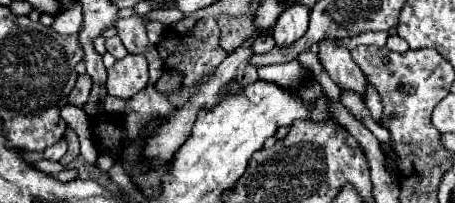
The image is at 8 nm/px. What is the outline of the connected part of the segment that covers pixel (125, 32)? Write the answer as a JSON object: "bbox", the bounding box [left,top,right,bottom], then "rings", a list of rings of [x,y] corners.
{"bbox":[115,16,163,82],"rings":[[[131,16],[131,18],[119,18],[119,22],[115,24],[115,30],[119,34],[119,38],[123,40],[125,48],[131,54],[139,54],[143,52],[149,60],[149,74],[151,74],[151,82],[157,82],[163,74],[163,60],[157,52],[157,48],[147,40],[145,34],[145,20],[139,16]]]}

